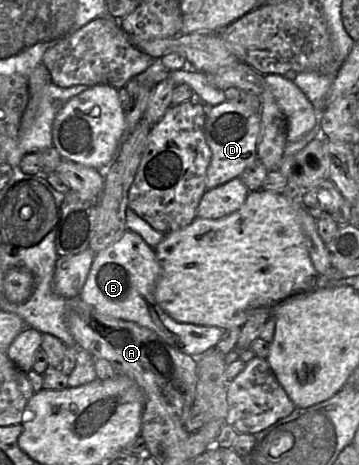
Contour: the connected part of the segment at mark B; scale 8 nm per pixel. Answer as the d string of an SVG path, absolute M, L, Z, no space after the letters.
M127 229L118 241L95 254L79 296L101 314L131 321L154 331L166 343L184 354L198 357L215 347L224 330L217 326L177 322L160 308L154 296L160 275L161 267L154 249L139 234Z

